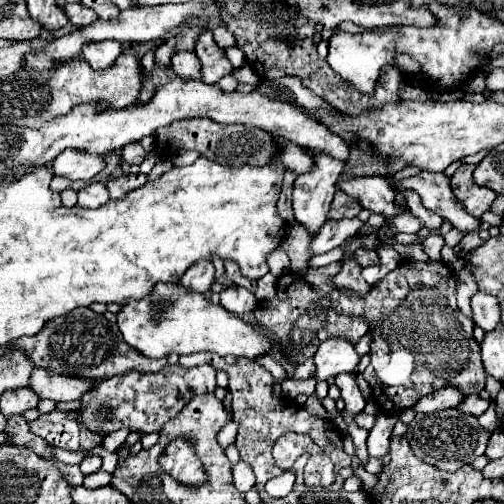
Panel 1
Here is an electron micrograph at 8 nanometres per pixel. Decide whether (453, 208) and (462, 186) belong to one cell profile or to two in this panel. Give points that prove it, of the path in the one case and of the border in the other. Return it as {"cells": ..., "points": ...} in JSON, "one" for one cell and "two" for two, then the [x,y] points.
{"cells":"two","points":[[450,178],[454,195],[459,201],[464,203],[466,210],[470,214],[480,219]]}

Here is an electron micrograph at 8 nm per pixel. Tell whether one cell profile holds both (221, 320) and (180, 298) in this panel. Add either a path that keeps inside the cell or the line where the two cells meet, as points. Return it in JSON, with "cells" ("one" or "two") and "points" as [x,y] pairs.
{"cells":"one","points":[[199,316]]}

